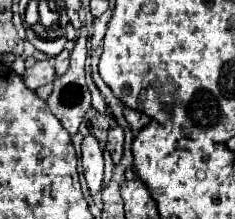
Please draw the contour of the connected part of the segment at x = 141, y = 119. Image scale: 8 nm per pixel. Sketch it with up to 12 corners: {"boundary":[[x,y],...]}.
{"boundary":[[124,108],[124,118],[134,132],[150,122],[148,116]]}

